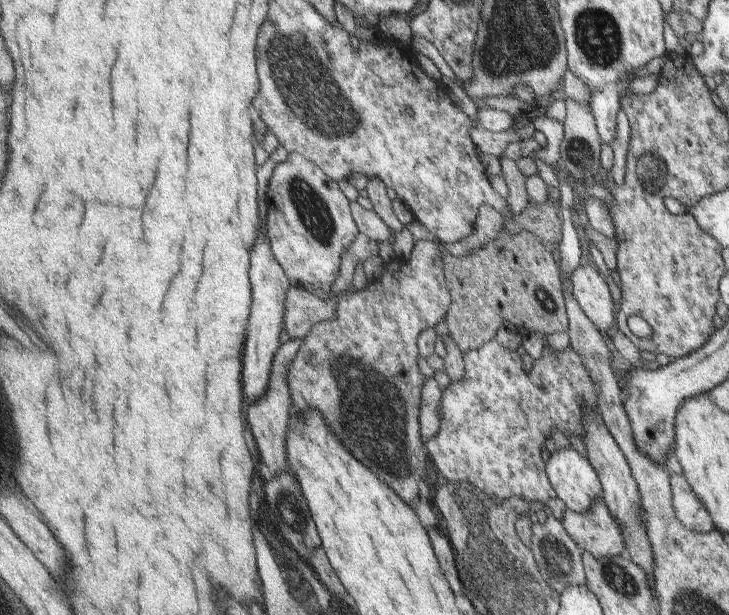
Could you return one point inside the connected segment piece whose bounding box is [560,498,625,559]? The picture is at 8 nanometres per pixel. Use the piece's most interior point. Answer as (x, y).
(597, 533)

